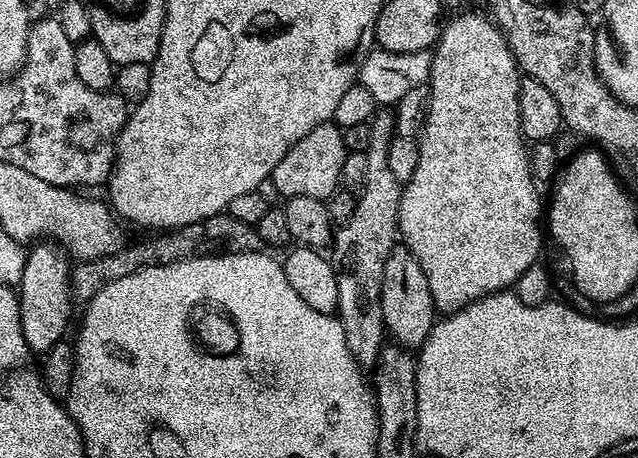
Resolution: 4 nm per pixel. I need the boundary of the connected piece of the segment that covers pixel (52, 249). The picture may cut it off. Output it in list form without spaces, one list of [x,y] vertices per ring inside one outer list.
[[[46,240],[29,247],[20,283],[18,311],[24,340],[35,355],[45,355],[46,351],[52,348],[52,344],[67,337],[66,329],[70,326],[70,306],[72,307],[71,269],[71,259],[61,245]]]

